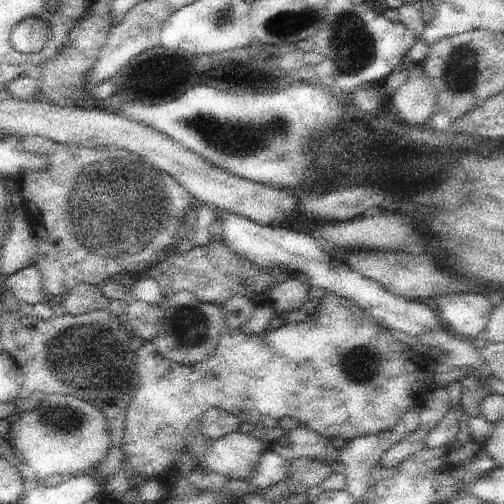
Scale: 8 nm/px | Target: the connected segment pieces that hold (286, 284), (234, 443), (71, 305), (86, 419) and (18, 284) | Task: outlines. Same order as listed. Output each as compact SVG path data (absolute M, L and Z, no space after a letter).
M291 275L270 292L270 304L278 314L300 310L301 306L310 300L309 288L310 283L302 282L296 279L295 275Z
M242 430L211 442L205 464L210 472L233 479L248 479L268 446Z
M82 282L70 293L63 297L60 302L69 314L82 315L103 309L109 311L110 300L104 297L99 287Z
M53 393L51 396L48 396L48 398L45 398L45 400L43 400L35 410L23 412L23 414L16 416L12 420L14 420L14 422L12 422L9 433L9 442L13 449L18 453L19 457L25 461L26 464L28 464L28 466L34 470L34 472L36 472L36 476L38 476L38 486L42 486L42 482L44 482L46 478L48 479L48 476L51 477L52 482L52 474L68 474L68 476L72 476L96 470L96 468L106 459L106 456L108 456L113 448L112 438L110 435L110 426L108 425L104 414L90 402L81 400L73 395L60 395Z
M35 265L16 272L3 283L4 290L9 296L14 296L20 303L35 303L47 301L42 289L42 276Z

